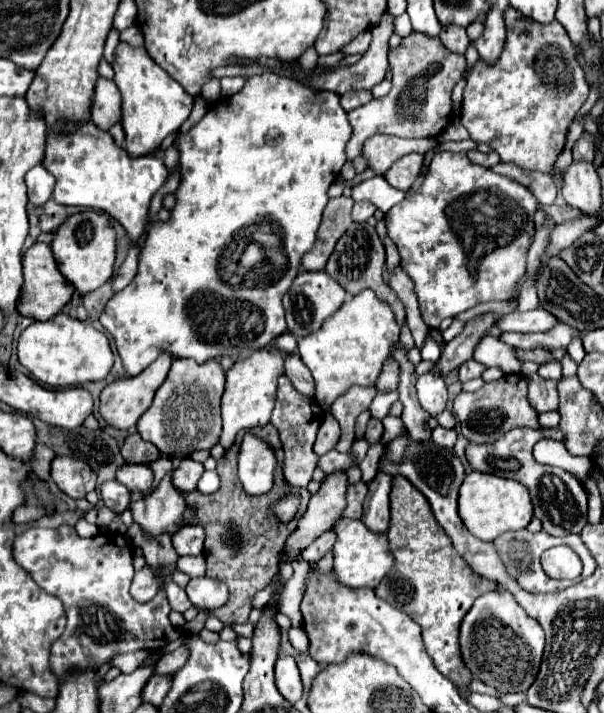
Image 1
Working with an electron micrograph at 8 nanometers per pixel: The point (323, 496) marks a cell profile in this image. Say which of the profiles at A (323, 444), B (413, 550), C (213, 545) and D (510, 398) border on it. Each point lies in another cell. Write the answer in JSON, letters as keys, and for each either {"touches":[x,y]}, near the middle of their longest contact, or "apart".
{"A":"apart","B":"apart","C":{"touches":[296,528]},"D":"apart"}

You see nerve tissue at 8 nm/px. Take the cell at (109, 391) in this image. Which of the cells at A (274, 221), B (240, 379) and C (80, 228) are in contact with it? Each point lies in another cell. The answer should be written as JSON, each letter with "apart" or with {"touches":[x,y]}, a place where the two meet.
{"A":{"touches":[152,362]},"B":"apart","C":"apart"}

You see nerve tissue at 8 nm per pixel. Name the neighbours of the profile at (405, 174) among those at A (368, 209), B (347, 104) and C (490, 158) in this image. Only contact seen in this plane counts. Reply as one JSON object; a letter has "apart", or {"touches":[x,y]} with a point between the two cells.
{"A":"apart","B":"apart","C":"apart"}

